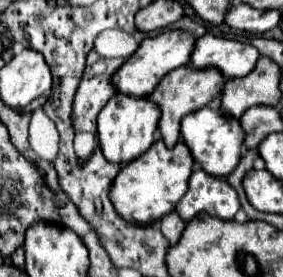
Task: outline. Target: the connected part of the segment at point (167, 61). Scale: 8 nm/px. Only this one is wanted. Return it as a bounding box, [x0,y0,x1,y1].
[111,32,195,98]

